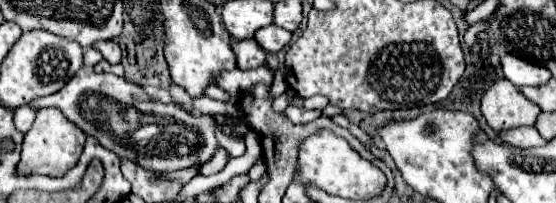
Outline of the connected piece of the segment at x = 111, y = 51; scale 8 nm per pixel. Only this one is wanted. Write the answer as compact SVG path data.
M103 40L103 42L95 42L95 48L103 54L103 58L111 64L119 64L121 62L121 50L119 44L115 40Z

